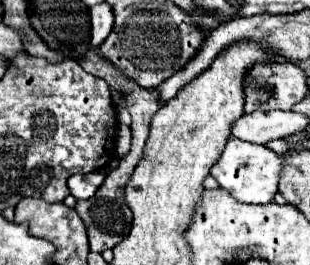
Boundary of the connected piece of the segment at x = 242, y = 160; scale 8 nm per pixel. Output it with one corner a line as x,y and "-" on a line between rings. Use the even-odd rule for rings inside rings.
230,136
224,150
222,150
220,160
214,164
210,174
236,200
242,200
242,202
272,202
276,192
278,192
282,168
284,168
284,162
282,162
280,154
276,154
268,146
250,144
250,142
244,142
244,140

